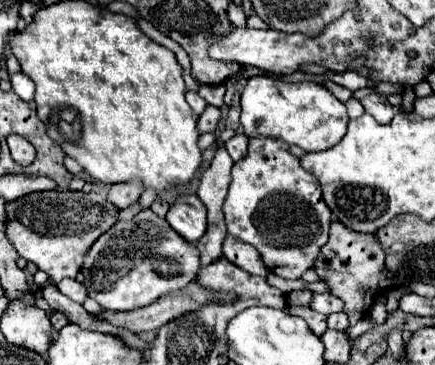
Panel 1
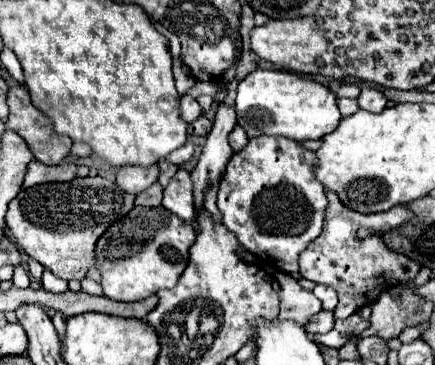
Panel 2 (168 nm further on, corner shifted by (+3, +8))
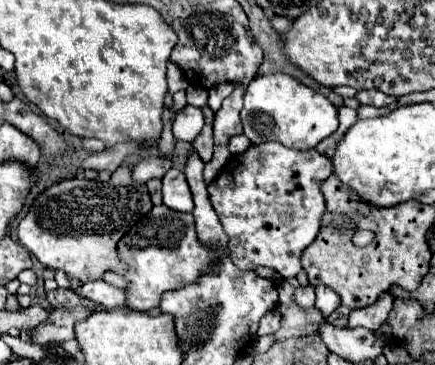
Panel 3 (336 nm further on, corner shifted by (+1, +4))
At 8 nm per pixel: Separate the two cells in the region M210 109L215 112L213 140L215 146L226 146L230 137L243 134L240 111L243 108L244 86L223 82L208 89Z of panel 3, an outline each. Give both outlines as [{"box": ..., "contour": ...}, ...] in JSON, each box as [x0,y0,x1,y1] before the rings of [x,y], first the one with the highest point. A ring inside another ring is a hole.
[{"box":[207,82,237,112],"contour":[[[223,82],[218,86],[214,86],[214,88],[208,89],[208,101],[207,105],[209,105],[210,109],[214,112],[217,112],[222,106],[223,100],[228,98],[237,85],[232,84],[231,82]]]},{"box":[213,85,244,146],"contour":[[[237,85],[234,92],[225,98],[220,109],[215,112],[213,140],[215,146],[226,146],[230,137],[243,134],[240,111],[243,108],[244,86]]]}]

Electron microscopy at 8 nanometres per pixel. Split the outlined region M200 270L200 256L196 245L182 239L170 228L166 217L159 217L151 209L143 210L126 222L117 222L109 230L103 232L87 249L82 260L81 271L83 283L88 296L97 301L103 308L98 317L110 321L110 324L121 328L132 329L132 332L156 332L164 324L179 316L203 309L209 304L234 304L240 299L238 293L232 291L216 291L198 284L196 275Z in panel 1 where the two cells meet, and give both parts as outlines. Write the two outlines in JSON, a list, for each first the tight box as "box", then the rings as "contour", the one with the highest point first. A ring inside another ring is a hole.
[{"box":[80,209,200,312],"contour":[[[141,209],[132,220],[113,224],[90,245],[82,260],[80,272],[85,276],[82,284],[85,285],[88,296],[97,301],[103,310],[127,312],[149,306],[164,294],[180,291],[191,280],[196,279],[199,270],[200,256],[196,245],[178,236],[170,228],[166,217],[160,218],[151,209]]]},{"box":[97,279,240,334],"contour":[[[194,279],[189,284],[186,284],[185,288],[181,288],[180,291],[164,294],[164,296],[161,296],[161,299],[144,308],[137,308],[137,310],[127,312],[103,310],[97,315],[101,319],[110,321],[110,324],[120,325],[121,328],[132,329],[132,332],[139,334],[140,332],[156,332],[164,324],[169,324],[169,322],[179,318],[179,316],[203,309],[203,306],[209,306],[209,304],[215,304],[215,302],[217,304],[234,304],[237,299],[240,299],[238,293],[205,288],[204,285],[198,284],[197,279]]]}]

